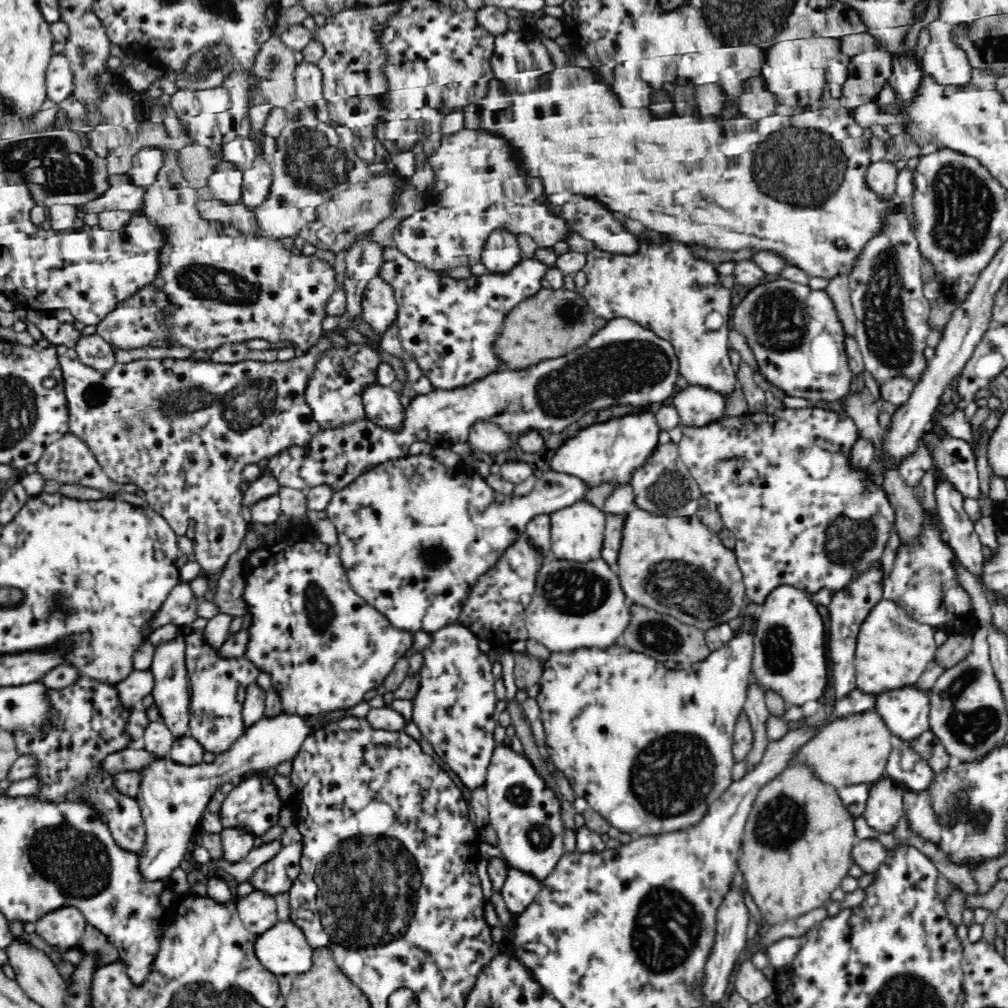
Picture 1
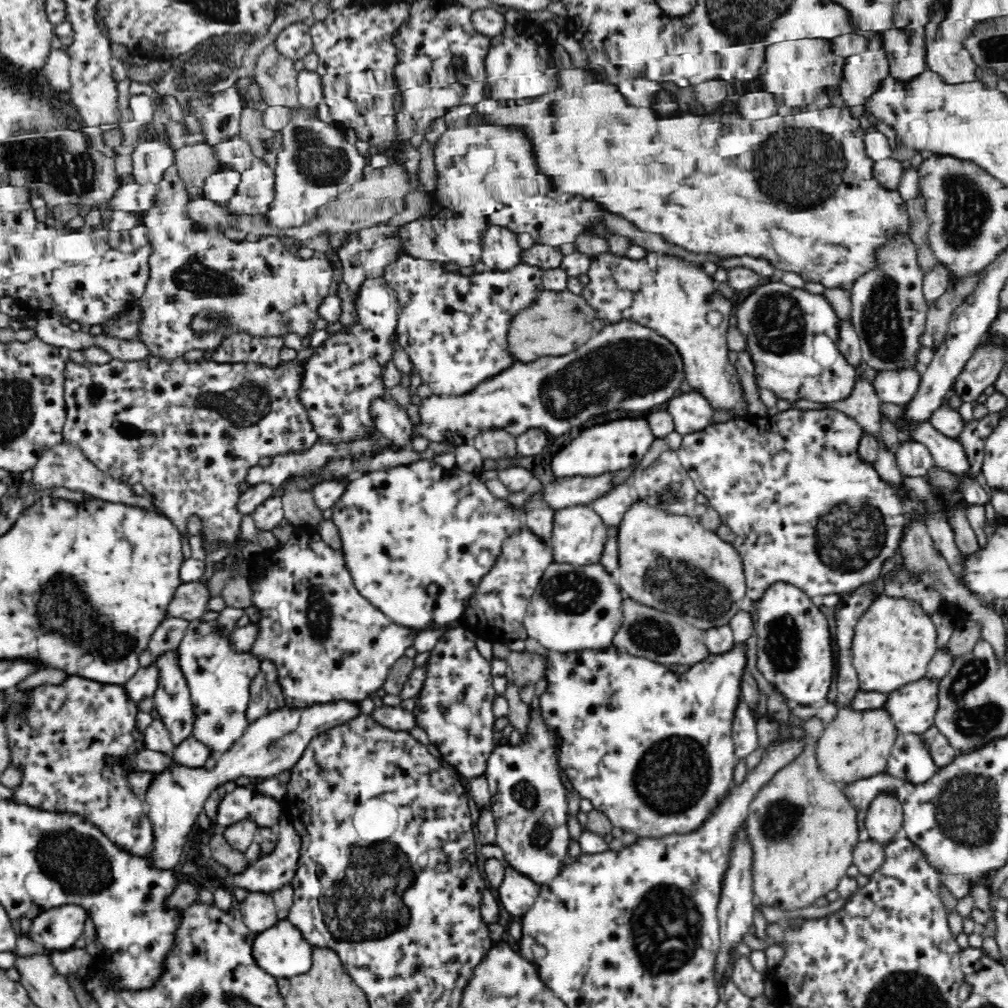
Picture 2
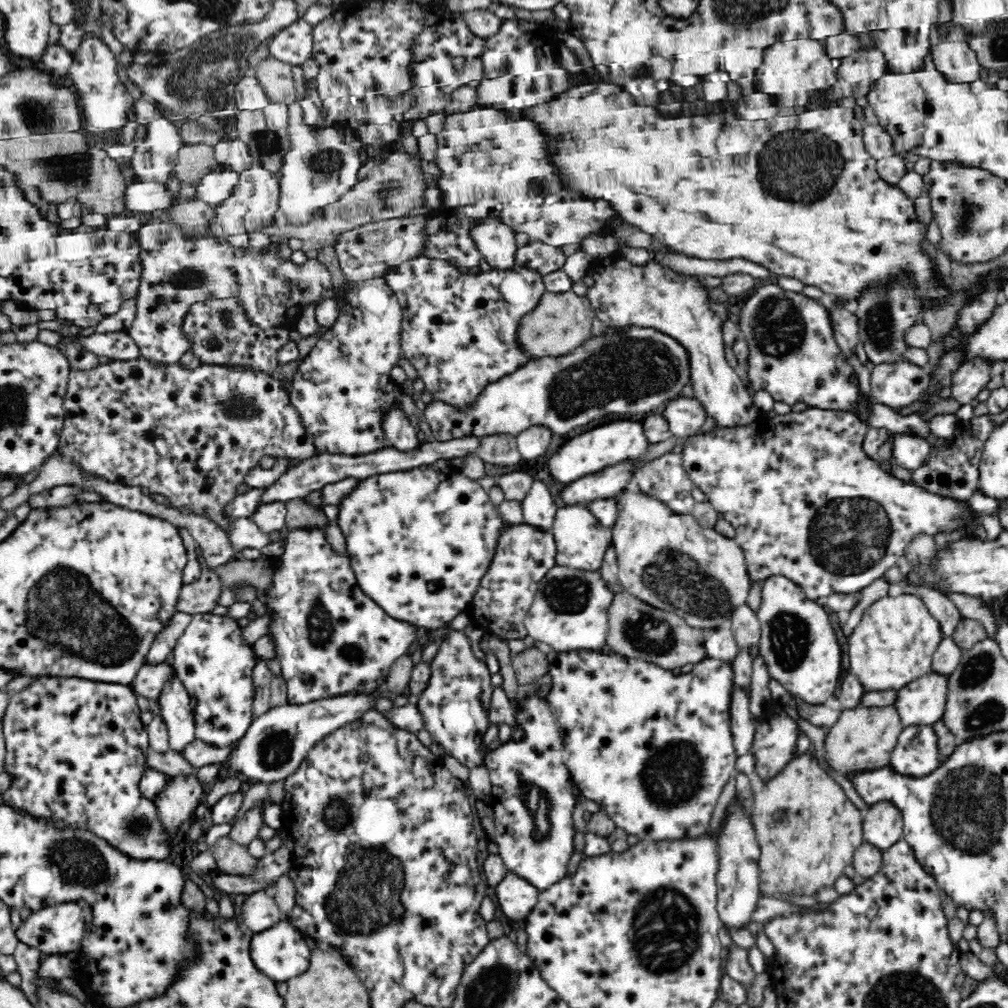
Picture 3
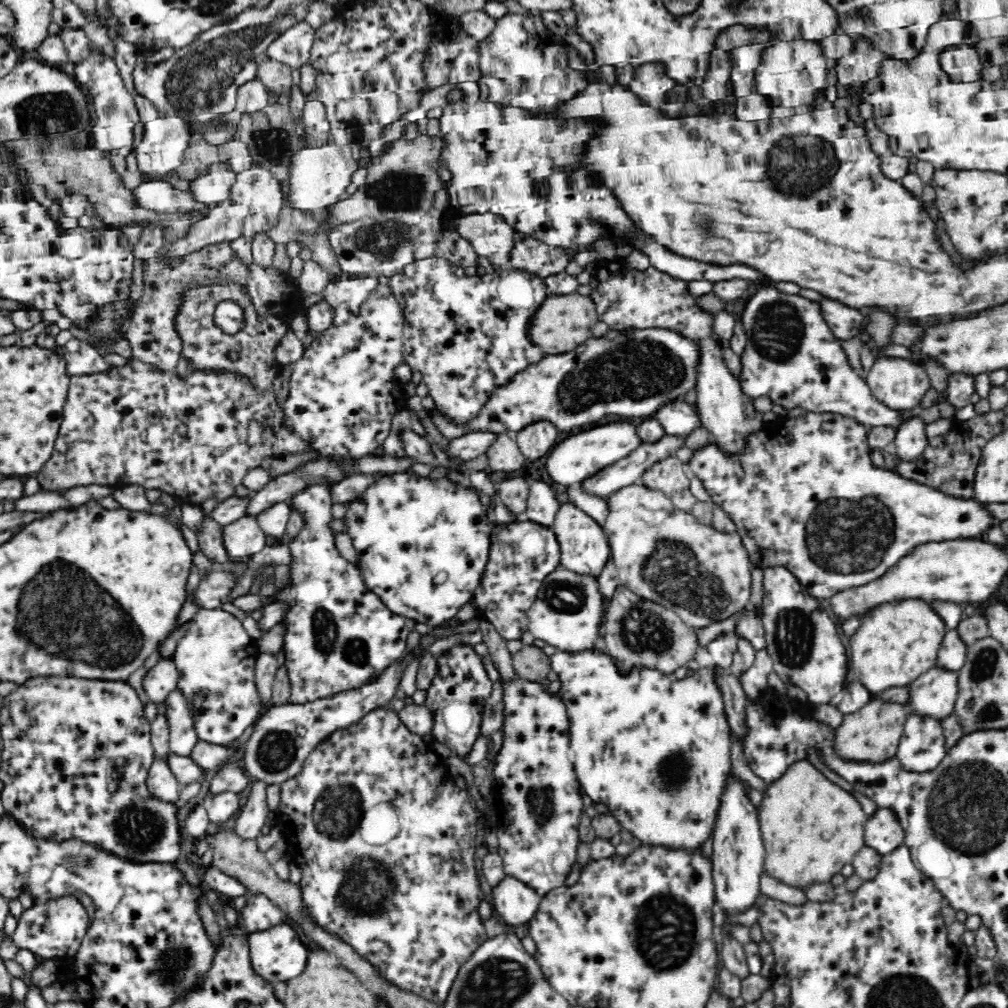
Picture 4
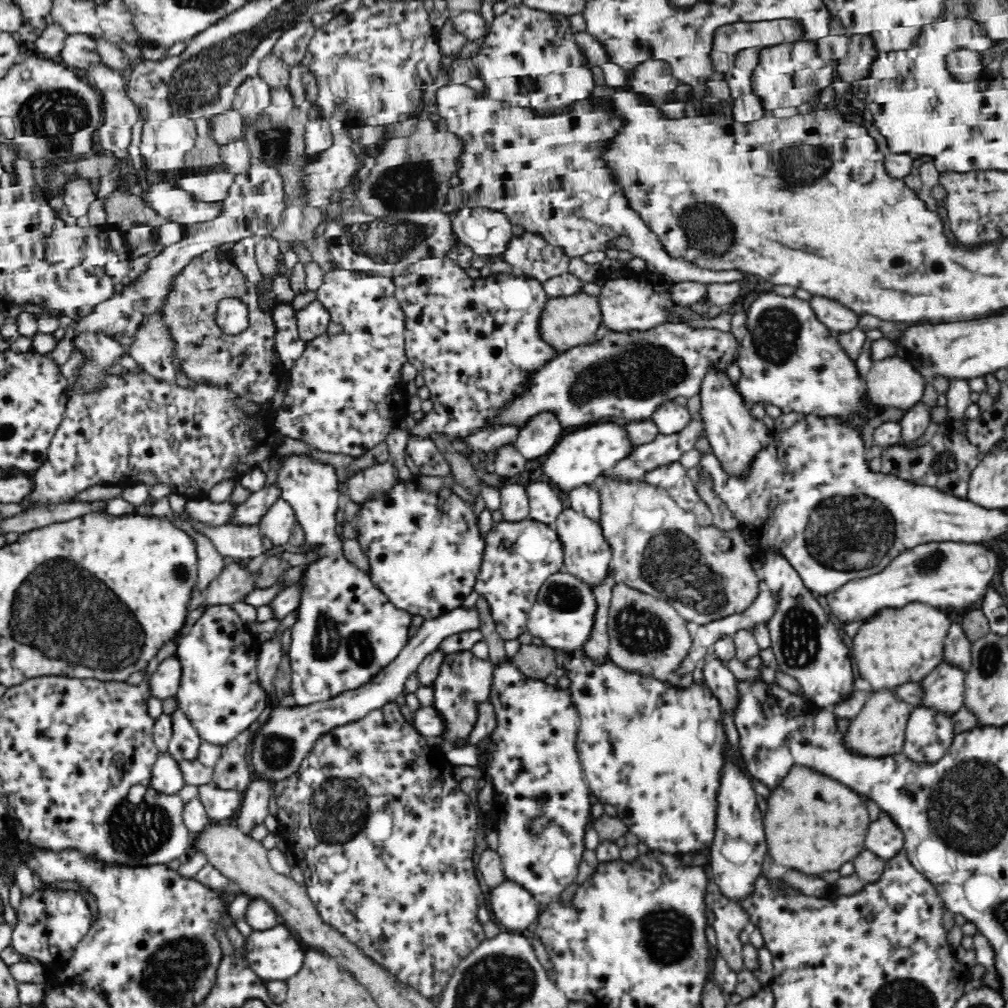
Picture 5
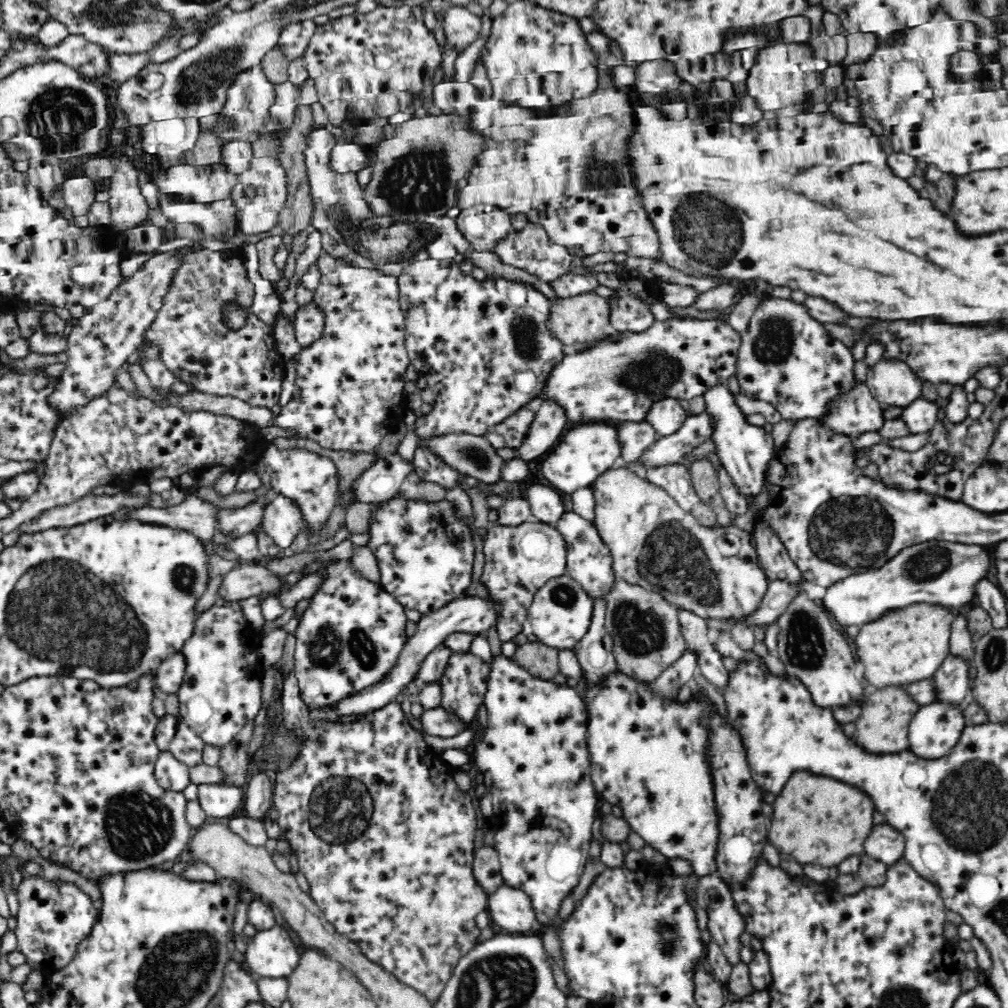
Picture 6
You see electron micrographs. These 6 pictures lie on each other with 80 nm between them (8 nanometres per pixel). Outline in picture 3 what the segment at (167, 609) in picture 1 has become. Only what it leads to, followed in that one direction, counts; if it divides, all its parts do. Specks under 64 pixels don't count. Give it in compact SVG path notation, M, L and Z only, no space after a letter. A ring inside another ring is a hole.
M198 545L195 546L196 558L201 566L201 575L196 582L182 587L178 600L178 612L187 614L214 612L218 610L218 598L224 592L224 583L215 569L204 560Z

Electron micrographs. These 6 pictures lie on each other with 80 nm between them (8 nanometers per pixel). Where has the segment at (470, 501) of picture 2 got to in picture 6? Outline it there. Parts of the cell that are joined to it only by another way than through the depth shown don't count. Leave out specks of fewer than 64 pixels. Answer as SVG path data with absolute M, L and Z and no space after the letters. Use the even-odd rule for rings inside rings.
M395 495L374 509L368 532L370 540L366 546L376 555L380 570L379 584L406 608L416 609L425 615L448 601L462 596L462 592L470 586L475 555L473 535L466 521L455 517L454 507L447 499L432 503L416 499L407 500L405 497Z

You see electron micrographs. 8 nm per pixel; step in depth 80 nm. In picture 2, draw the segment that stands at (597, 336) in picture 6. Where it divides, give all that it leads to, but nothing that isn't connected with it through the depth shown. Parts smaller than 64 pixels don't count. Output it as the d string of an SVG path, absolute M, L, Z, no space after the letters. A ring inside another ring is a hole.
M568 289L562 292L544 290L530 308L514 316L510 324L508 349L516 360L523 363L541 357L564 356L590 340L591 322L595 317L596 311L581 294L576 295Z

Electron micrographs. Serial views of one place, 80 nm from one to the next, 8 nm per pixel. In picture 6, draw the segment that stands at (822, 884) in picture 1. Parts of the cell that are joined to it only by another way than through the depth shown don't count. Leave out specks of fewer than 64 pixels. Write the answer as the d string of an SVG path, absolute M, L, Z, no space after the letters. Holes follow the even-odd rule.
M810 772L794 774L782 788L780 796L776 796L772 806L774 807L774 819L767 831L767 840L775 846L780 856L794 857L803 865L818 864L822 867L837 867L842 860L849 856L863 855L862 844L873 831L874 812L877 811L872 798L868 794L864 794L862 790L858 790L856 786Z

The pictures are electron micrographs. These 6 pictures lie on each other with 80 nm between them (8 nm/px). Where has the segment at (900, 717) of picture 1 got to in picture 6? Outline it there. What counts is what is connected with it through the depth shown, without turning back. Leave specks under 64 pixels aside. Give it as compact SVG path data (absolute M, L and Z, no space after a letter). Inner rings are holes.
M949 654L942 662L938 676L934 676L939 693L937 702L960 704L967 701L972 688L972 682L969 680L970 670L972 660L968 662L962 656Z

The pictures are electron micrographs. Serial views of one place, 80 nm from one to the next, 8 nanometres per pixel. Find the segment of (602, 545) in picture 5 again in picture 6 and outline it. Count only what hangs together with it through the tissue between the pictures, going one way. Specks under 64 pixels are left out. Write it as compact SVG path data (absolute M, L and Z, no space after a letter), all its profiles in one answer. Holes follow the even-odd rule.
M572 511L562 515L562 518L556 523L556 527L568 545L567 575L580 584L592 600L605 597L616 583L613 558L593 521L586 520Z

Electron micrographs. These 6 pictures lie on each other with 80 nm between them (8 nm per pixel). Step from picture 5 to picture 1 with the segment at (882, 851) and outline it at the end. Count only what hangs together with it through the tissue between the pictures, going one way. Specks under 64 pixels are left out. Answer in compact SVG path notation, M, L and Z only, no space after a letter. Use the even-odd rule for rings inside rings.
M883 776L870 790L863 817L878 834L894 834L905 816L903 792L906 787L892 778Z

